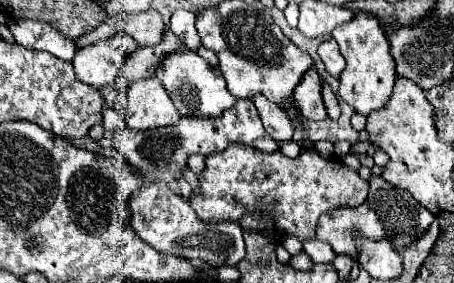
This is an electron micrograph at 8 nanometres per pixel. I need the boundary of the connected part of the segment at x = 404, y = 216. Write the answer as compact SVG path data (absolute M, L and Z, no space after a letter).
M371 175L369 177L369 199L367 201L377 211L377 215L381 219L383 227L385 227L385 233L387 233L389 241L397 249L401 249L401 247L413 243L417 237L421 237L427 231L427 227L431 225L431 221L435 219L425 207L421 207L419 203L415 203L413 197L409 197L407 191L397 189L397 187L385 183L379 175Z

